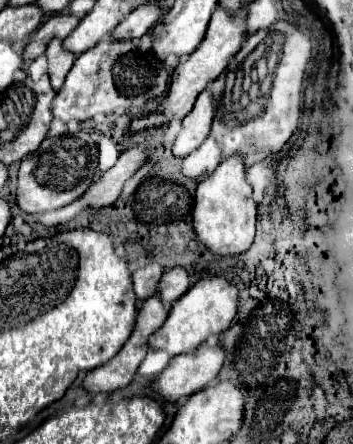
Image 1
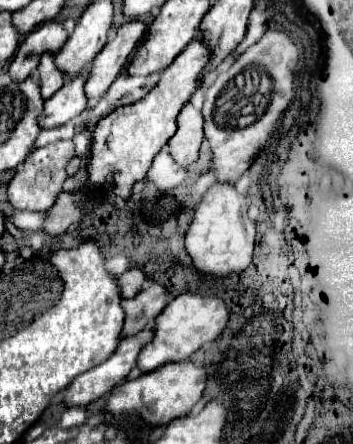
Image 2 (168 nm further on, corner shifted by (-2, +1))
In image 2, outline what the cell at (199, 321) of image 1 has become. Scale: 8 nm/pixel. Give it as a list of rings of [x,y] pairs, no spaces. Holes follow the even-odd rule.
[[[195,293],[177,295],[155,319],[155,335],[149,345],[141,349],[137,359],[137,369],[141,373],[149,373],[165,363],[177,363],[201,349],[205,343],[215,341],[225,329],[229,319],[229,309],[219,297],[201,297]]]

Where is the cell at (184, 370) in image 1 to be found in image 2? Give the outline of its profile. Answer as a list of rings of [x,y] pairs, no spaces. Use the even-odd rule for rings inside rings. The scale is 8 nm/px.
[[[167,363],[147,375],[125,381],[123,385],[113,389],[103,411],[111,413],[117,419],[117,425],[129,425],[133,417],[157,427],[167,425],[173,419],[185,417],[191,407],[201,399],[205,389],[205,367],[193,363]]]

